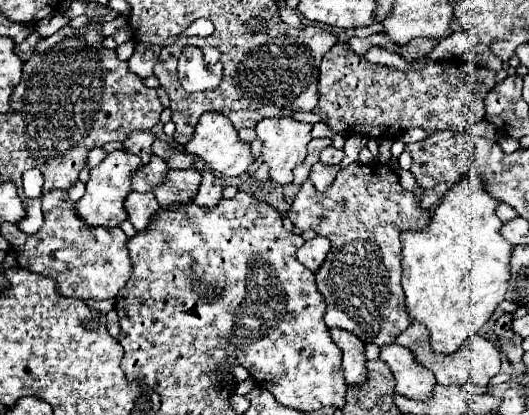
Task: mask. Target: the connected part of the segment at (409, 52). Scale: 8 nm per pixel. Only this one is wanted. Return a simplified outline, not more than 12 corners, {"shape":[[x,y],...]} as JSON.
{"shape":[[412,39],[398,47],[404,59],[422,59],[438,45],[430,39]]}

